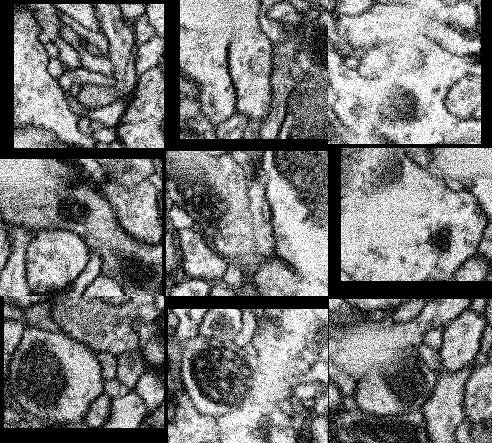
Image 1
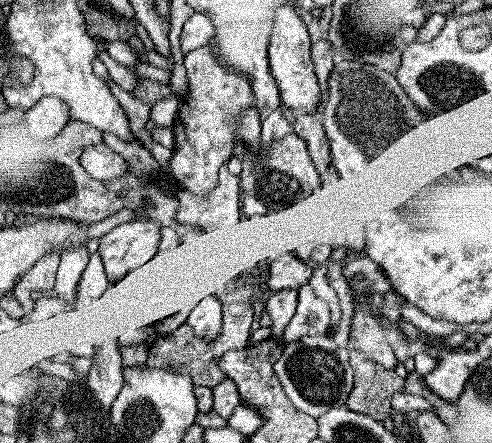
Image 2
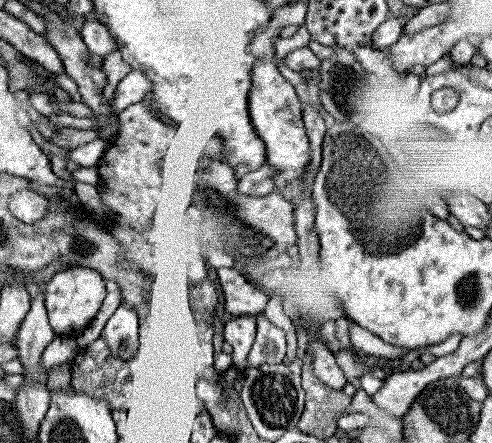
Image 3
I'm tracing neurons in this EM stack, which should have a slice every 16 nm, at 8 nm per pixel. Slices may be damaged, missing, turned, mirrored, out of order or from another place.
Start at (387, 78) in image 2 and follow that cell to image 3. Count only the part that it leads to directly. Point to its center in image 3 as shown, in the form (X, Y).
(400, 272)

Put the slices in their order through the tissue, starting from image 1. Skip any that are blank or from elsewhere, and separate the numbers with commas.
1, 3, 2

